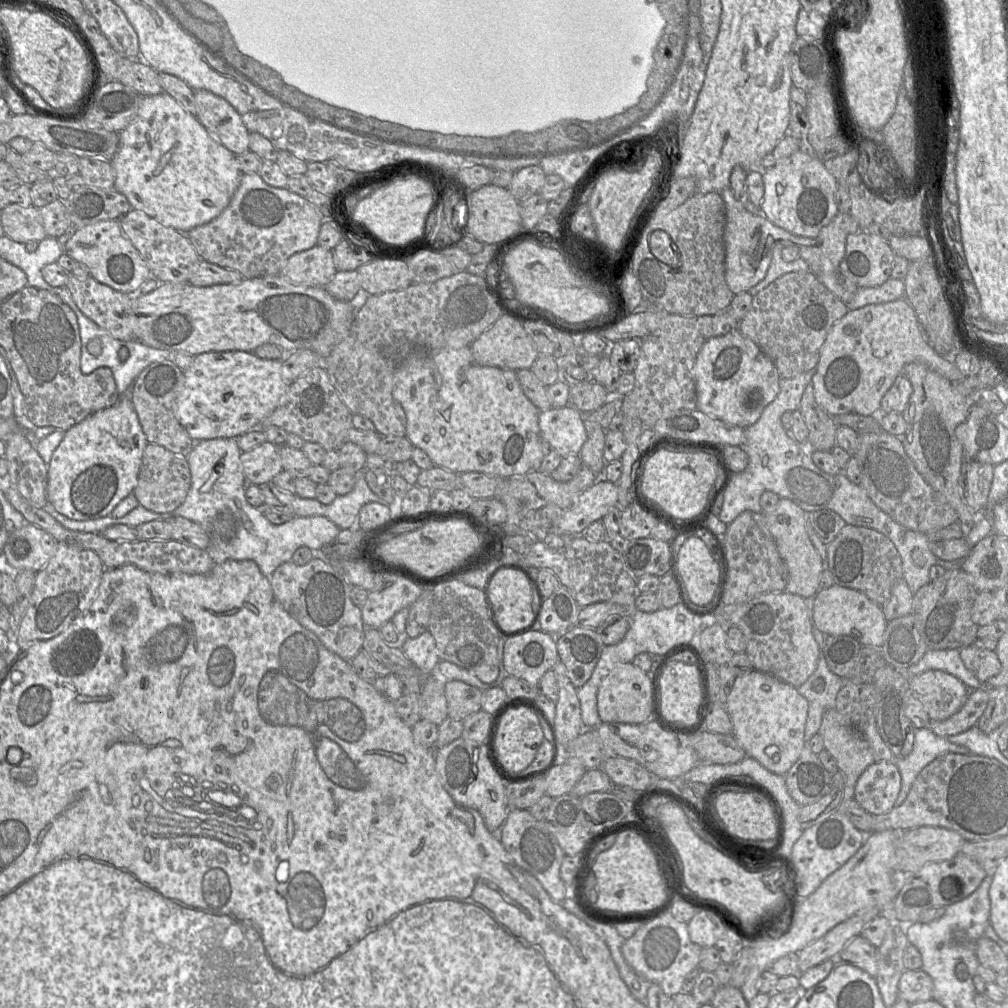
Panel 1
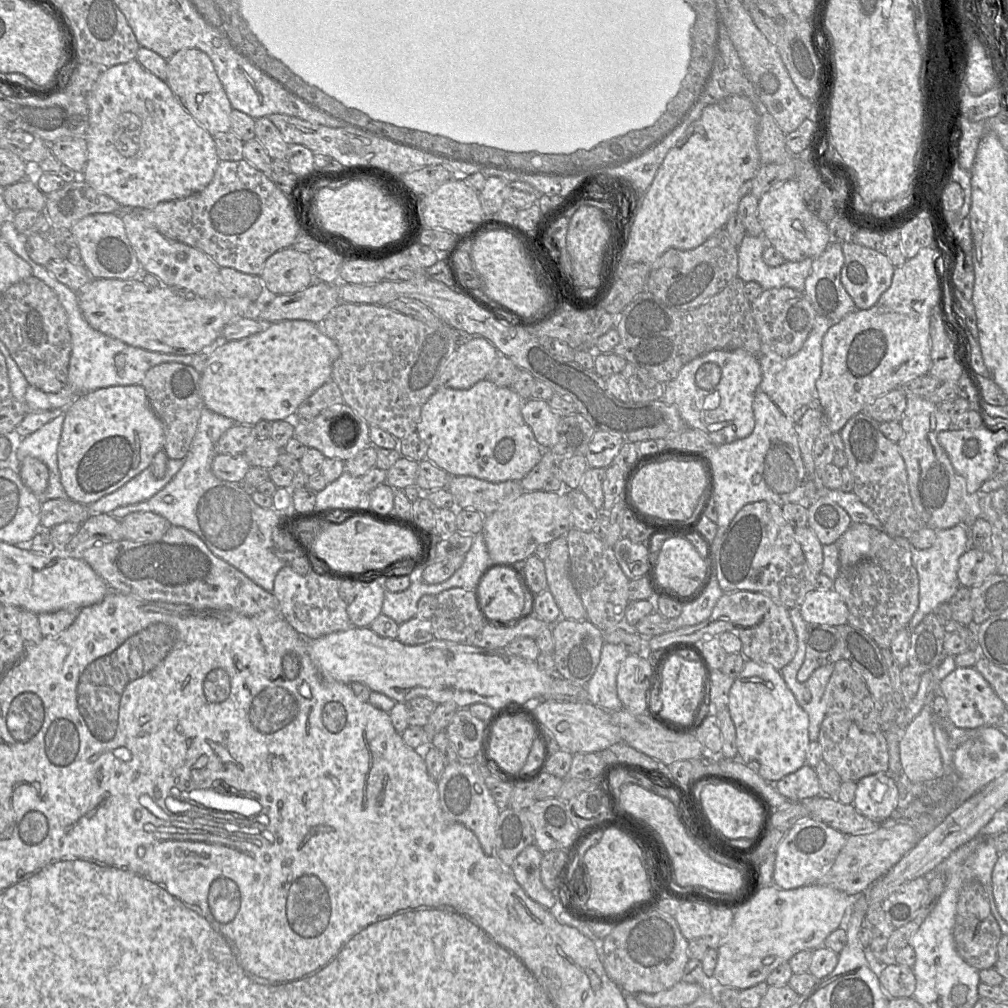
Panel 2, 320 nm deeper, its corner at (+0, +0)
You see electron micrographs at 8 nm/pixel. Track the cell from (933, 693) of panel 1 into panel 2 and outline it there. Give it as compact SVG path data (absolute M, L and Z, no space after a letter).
M956 667L939 683L939 693L947 702L947 719L958 728L997 727L1006 718L1006 707L990 684L974 667Z

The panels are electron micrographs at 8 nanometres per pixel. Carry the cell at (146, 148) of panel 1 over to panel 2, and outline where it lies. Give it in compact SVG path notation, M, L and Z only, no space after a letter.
M137 59L104 69L93 88L85 95L89 107L89 126L85 135L88 143L88 161L83 174L79 174L97 192L110 196L121 205L121 213L130 208L153 208L158 203L182 199L203 190L213 179L220 159L213 136L186 111L173 94L169 85L145 70Z

